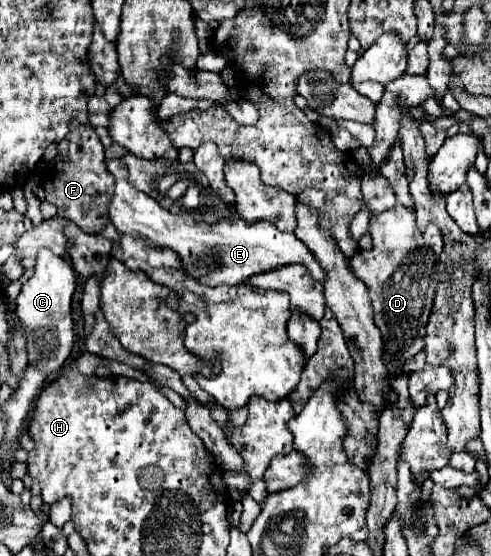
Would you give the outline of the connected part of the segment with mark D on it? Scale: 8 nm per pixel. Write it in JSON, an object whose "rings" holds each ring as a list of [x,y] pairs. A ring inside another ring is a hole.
{"rings":[[[395,205],[393,209],[375,215],[369,231],[373,237],[373,249],[363,253],[357,251],[347,261],[355,277],[361,279],[369,289],[375,323],[383,337],[383,361],[387,365],[389,379],[389,393],[385,393],[385,401],[395,403],[397,391],[391,387],[391,379],[405,373],[405,361],[425,347],[425,325],[431,313],[433,293],[439,285],[435,267],[443,249],[443,239],[435,225],[429,225],[427,231],[421,233],[415,223],[415,211],[405,209],[403,205]]]}

